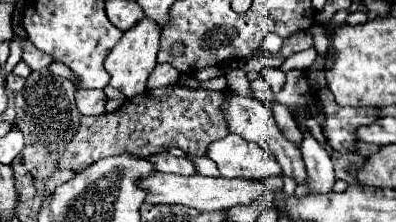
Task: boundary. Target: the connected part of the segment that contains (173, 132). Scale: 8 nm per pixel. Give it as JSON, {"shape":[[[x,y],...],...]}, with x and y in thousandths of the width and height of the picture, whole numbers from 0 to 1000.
{"shape":[[[422,387],[371,405],[331,450],[316,450],[290,505],[255,523],[205,523],[194,604],[169,649],[144,748],[154,766],[205,775],[265,703],[311,685],[341,694],[341,712],[371,712],[407,685],[407,667],[447,658],[467,694],[518,703],[523,658],[573,613],[573,559],[558,505],[563,414],[477,405],[467,387]]]}

